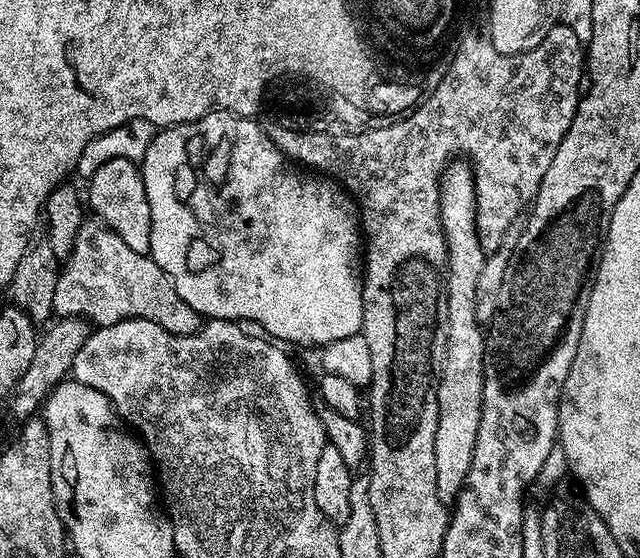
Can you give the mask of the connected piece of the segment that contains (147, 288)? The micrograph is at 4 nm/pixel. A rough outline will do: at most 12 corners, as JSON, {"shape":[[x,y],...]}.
{"shape":[[85,220],[53,308],[97,327],[141,318],[195,334],[202,316],[148,254]]}

